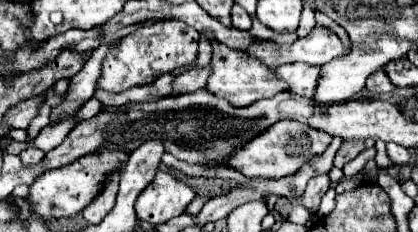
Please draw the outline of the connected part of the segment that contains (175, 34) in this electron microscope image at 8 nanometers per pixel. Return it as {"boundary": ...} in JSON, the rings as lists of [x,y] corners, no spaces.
{"boundary":[[[165,20],[165,22],[147,22],[121,38],[113,50],[109,50],[109,56],[105,56],[105,62],[101,64],[101,78],[97,80],[97,88],[103,88],[107,92],[119,94],[133,86],[145,86],[151,84],[157,76],[181,70],[185,66],[195,64],[197,58],[197,40],[199,32],[185,22],[179,20]]]}

